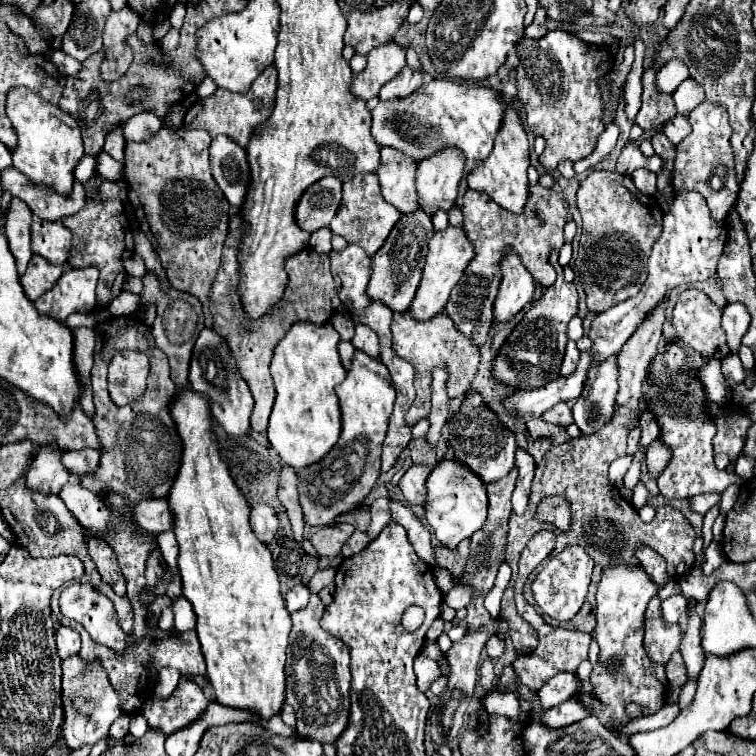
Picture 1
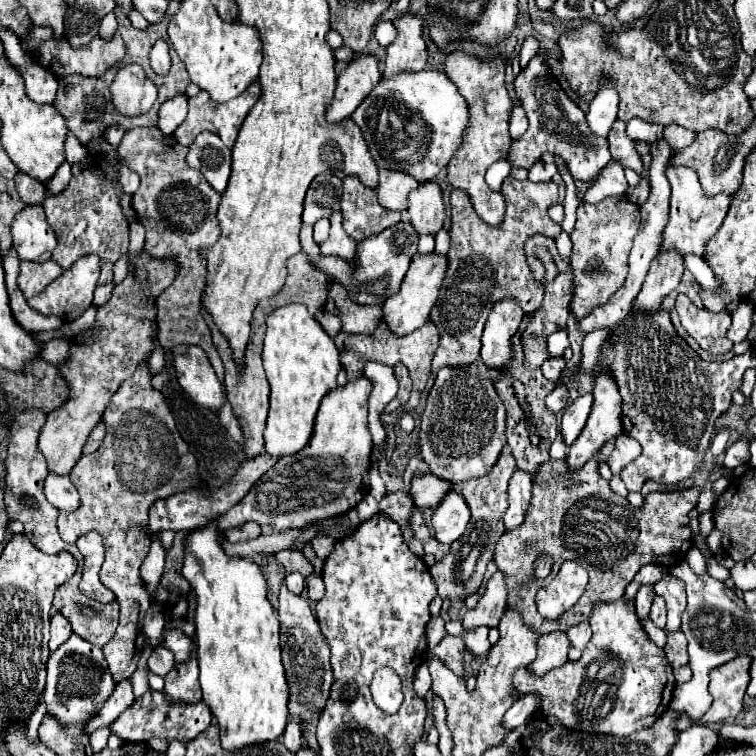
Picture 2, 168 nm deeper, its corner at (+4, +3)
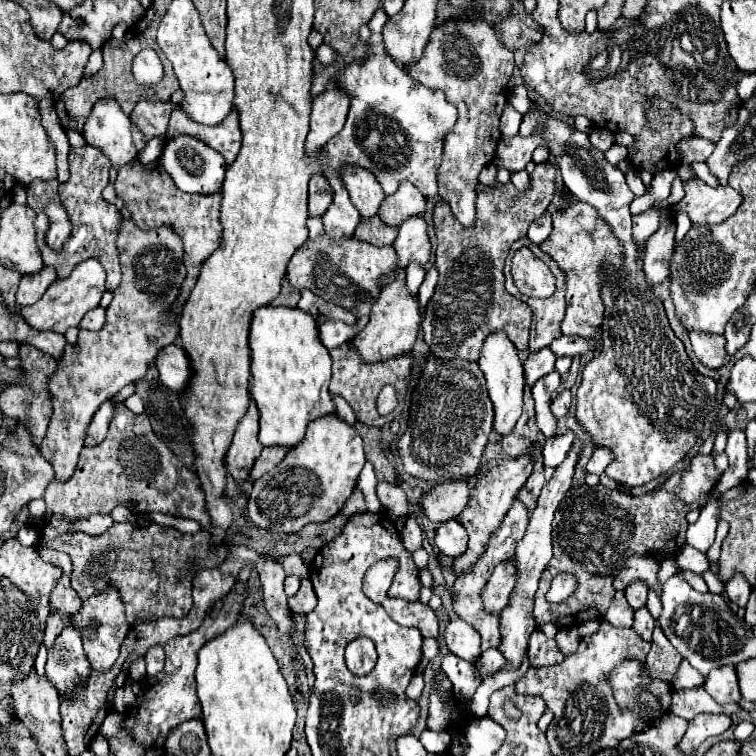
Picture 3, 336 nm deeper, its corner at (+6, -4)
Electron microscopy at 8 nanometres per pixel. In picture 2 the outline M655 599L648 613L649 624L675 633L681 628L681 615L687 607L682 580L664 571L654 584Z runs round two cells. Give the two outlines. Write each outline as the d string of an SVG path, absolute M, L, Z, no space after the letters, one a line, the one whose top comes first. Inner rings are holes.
M664 571L654 584L655 595L666 602L667 621L665 631L675 633L681 628L681 615L687 607L687 598L682 580Z
M656 595L652 602L650 612L648 613L648 622L649 624L654 625L654 627L665 629L666 621L666 602L663 600L663 598L661 598L661 596Z

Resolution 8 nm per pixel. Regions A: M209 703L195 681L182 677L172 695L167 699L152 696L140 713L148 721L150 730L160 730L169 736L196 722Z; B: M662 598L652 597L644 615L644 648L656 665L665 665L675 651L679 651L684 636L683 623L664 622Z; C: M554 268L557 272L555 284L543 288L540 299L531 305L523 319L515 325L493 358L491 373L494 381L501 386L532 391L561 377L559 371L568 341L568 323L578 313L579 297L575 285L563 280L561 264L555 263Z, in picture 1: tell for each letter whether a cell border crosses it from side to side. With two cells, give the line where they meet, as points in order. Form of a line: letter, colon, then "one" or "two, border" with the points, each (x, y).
A: one
B: one
C: one

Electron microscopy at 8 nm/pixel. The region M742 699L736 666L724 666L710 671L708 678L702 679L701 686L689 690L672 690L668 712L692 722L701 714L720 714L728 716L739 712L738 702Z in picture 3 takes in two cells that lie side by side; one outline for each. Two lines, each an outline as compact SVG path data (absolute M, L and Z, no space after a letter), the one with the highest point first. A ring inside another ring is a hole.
M724 666L710 671L708 678L702 679L701 685L705 692L721 706L738 705L738 702L742 699L736 666Z
M701 686L690 688L689 690L672 690L668 712L685 719L686 722L692 722L701 714L720 714L728 716L739 712L737 705L721 706L716 703L712 697L705 692Z

